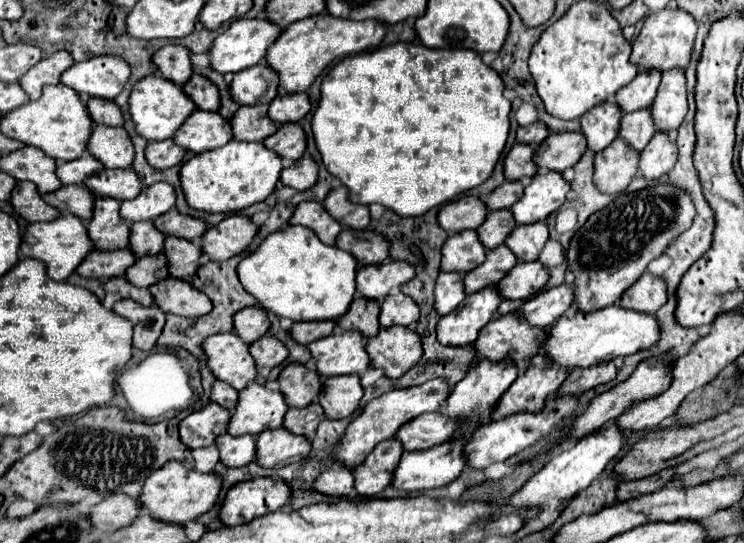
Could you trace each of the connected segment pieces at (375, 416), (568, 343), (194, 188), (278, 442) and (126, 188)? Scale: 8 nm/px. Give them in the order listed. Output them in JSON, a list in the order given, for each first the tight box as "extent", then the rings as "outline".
[{"extent":[335,378,449,466],"outline":[[[435,378],[429,380],[427,384],[419,384],[419,386],[411,386],[411,388],[395,388],[375,400],[371,400],[365,410],[359,414],[357,420],[353,420],[345,434],[339,440],[339,448],[335,452],[335,458],[341,460],[345,466],[357,466],[361,464],[369,452],[383,440],[389,440],[395,436],[395,432],[407,422],[413,420],[415,416],[423,414],[423,412],[441,412],[447,406],[447,398],[449,398],[449,384],[445,378]]]},{"extent":[543,304,661,370],"outline":[[[572,304],[549,328],[549,338],[543,346],[543,352],[547,352],[555,362],[563,364],[563,368],[571,370],[575,366],[587,368],[603,364],[613,358],[635,354],[639,350],[647,350],[655,346],[659,338],[661,338],[661,324],[655,314],[627,310],[621,304],[613,304],[593,312],[580,312],[576,305]]]},{"extent":[179,140,281,212],"outline":[[[231,140],[221,148],[197,154],[187,160],[179,176],[185,198],[193,208],[207,212],[237,212],[273,194],[281,170],[281,156],[267,148],[263,142]]]},{"extent":[257,428,311,468],"outline":[[[277,428],[257,436],[257,464],[263,468],[281,468],[307,458],[311,442],[305,436]]]},{"extent":[83,168,143,200],"outline":[[[133,168],[103,170],[83,182],[95,196],[109,196],[115,200],[131,200],[143,190],[143,180]]]}]

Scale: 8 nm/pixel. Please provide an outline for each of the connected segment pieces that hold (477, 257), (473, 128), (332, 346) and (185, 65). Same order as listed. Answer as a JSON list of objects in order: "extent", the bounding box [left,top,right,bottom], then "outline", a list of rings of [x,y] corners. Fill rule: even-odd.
[{"extent":[441,230,487,272],"outline":[[[463,230],[451,234],[445,240],[441,254],[443,272],[469,272],[483,264],[483,260],[487,258],[487,248],[483,248],[475,230]]]},{"extent":[313,42,511,216],"outline":[[[397,42],[389,46],[379,46],[369,52],[361,52],[355,56],[347,56],[341,62],[337,62],[329,74],[325,76],[321,84],[321,102],[313,114],[313,134],[317,148],[323,156],[323,164],[327,170],[337,176],[349,190],[349,196],[357,204],[383,204],[397,212],[399,216],[423,216],[431,208],[441,206],[455,196],[483,184],[495,170],[497,160],[501,158],[501,152],[507,144],[509,136],[509,112],[511,112],[511,102],[503,96],[505,84],[501,76],[487,64],[483,64],[481,56],[475,54],[473,50],[433,50],[423,44],[413,44],[413,42]]]},{"extent":[309,330,371,378],"outline":[[[349,330],[345,334],[319,338],[309,344],[309,350],[317,360],[317,372],[323,378],[341,374],[361,376],[371,366],[371,358],[365,346],[367,338],[361,336],[361,332],[357,330]]]},{"extent":[153,44,193,84],"outline":[[[181,44],[159,48],[153,56],[153,64],[167,80],[173,80],[175,84],[185,84],[185,80],[189,80],[193,74],[191,50]]]}]

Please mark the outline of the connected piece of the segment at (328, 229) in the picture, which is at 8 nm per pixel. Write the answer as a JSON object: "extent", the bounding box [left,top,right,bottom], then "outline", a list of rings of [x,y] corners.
{"extent":[289,200,343,244],"outline":[[[315,200],[299,204],[299,208],[295,210],[295,214],[289,222],[311,228],[313,232],[317,232],[319,240],[323,240],[325,244],[335,244],[339,232],[343,230],[341,224],[325,210],[325,206]]]}

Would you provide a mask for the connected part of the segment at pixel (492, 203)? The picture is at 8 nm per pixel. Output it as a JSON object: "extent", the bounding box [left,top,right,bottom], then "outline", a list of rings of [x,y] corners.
{"extent":[485,180,523,210],"outline":[[[507,180],[499,188],[495,188],[489,198],[485,200],[487,208],[491,210],[501,210],[501,208],[511,208],[521,196],[523,196],[523,184],[519,180]]]}

